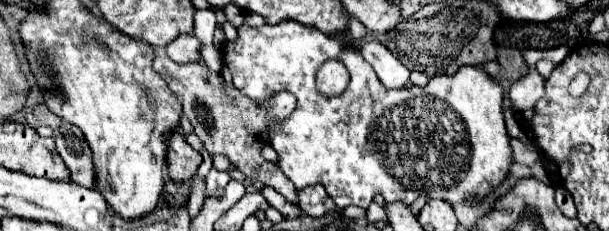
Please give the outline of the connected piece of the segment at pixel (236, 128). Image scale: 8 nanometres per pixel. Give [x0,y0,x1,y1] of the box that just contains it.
[154,49,298,205]

